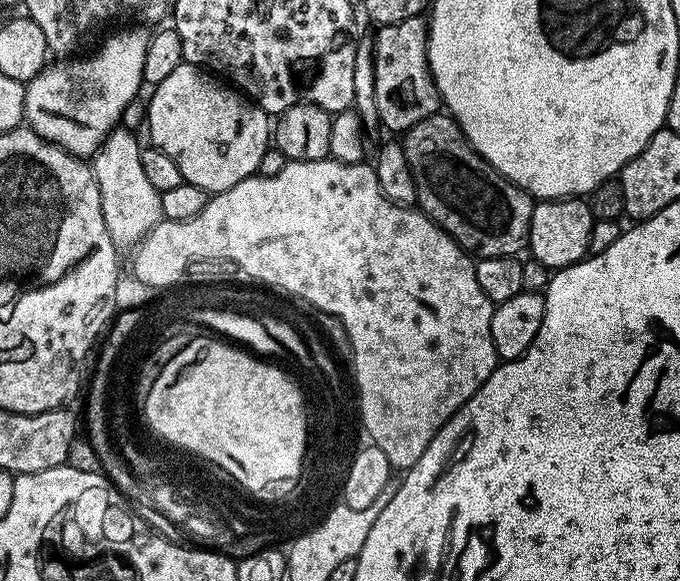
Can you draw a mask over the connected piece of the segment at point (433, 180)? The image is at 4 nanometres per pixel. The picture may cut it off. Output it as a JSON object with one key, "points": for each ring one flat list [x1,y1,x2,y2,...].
{"points":[[437,114,409,128,402,136,402,147,416,187,415,203,458,247,473,258,502,258,525,251,532,217,533,197,510,182,490,162,475,152,464,132,447,114]]}

